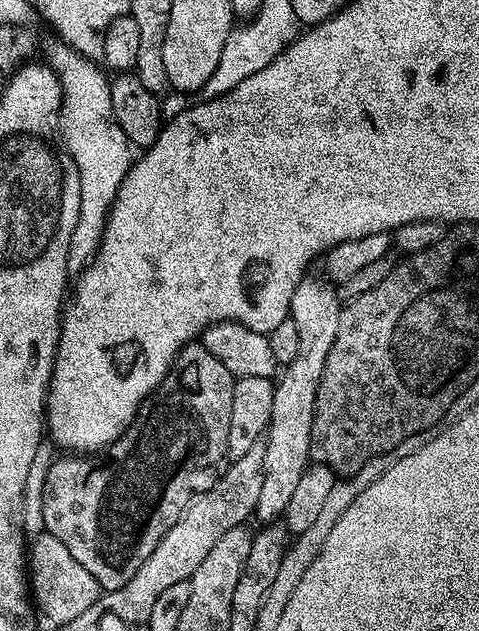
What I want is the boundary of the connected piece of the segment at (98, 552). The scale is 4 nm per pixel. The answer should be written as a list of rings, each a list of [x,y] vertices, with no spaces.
[[[200,341],[185,343],[176,352],[176,360],[169,367],[166,377],[158,384],[155,391],[140,404],[136,412],[136,419],[128,424],[128,428],[117,439],[113,439],[112,443],[99,453],[64,453],[61,454],[64,455],[61,459],[56,459],[49,465],[48,472],[44,475],[44,488],[40,491],[40,515],[44,518],[43,530],[47,534],[58,537],[58,541],[62,541],[62,545],[66,545],[66,549],[70,549],[74,561],[78,561],[78,565],[89,570],[94,581],[98,581],[98,585],[105,592],[122,589],[122,585],[126,585],[126,581],[130,581],[130,577],[134,577],[134,573],[138,573],[138,565],[142,565],[142,561],[146,561],[146,557],[150,557],[150,553],[154,553],[158,541],[162,541],[162,537],[166,537],[166,533],[178,521],[178,517],[186,510],[188,504],[203,491],[210,490],[220,479],[229,462],[230,401],[233,397],[234,376],[230,370],[208,352]]]

